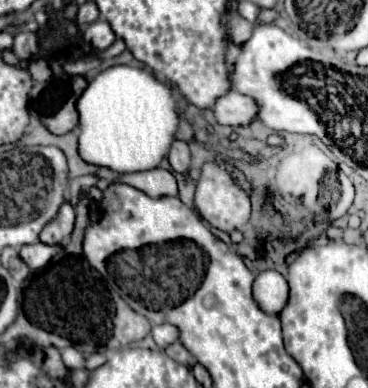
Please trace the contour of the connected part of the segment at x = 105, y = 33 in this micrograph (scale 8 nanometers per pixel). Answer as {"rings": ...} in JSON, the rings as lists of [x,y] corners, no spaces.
{"rings":[[[98,19],[98,21],[94,21],[94,23],[88,25],[88,29],[86,29],[86,33],[84,33],[84,39],[86,39],[94,49],[104,51],[104,49],[108,49],[108,47],[116,41],[116,35],[114,35],[112,27],[108,25],[108,21]]]}

